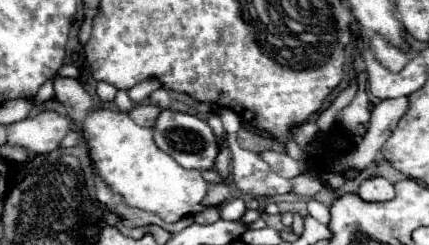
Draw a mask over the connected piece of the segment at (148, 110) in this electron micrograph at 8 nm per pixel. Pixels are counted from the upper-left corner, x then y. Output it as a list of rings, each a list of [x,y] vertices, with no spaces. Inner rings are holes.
[[[137,104],[137,106],[133,106],[127,114],[131,116],[131,120],[133,122],[137,122],[139,126],[153,126],[153,122],[155,122],[155,118],[159,116],[159,108],[157,106],[145,106],[145,104]]]

